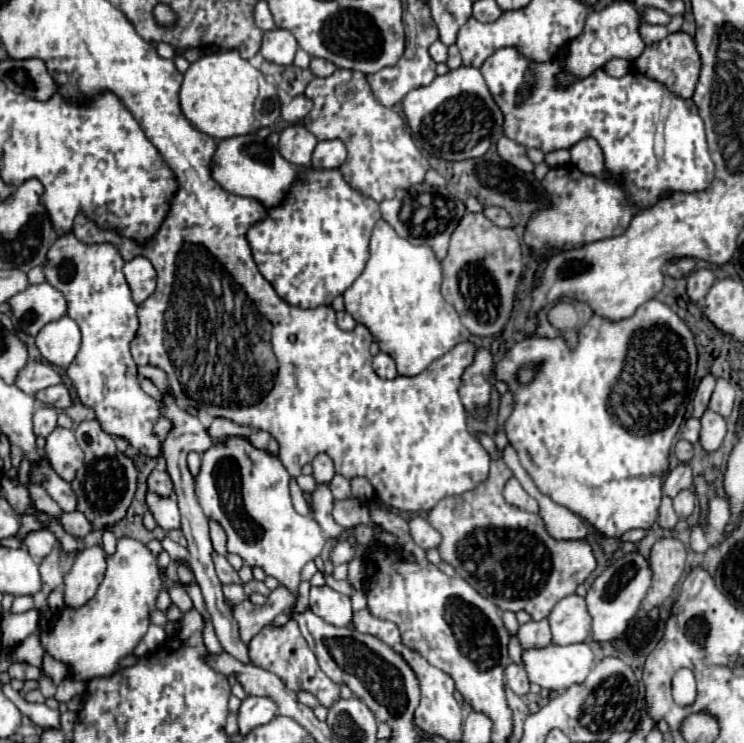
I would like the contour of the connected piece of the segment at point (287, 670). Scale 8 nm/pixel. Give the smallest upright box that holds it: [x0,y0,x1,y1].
[250,620,340,708]

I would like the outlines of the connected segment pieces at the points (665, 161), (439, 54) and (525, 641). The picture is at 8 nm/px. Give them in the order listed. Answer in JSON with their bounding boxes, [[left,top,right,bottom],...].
[[480,48,714,208],[430,40,448,62],[518,620,550,650]]

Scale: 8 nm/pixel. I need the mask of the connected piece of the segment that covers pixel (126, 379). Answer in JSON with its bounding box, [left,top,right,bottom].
[42,232,160,456]

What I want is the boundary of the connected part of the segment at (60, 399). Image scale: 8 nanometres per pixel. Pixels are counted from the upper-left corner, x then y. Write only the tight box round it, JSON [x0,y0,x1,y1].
[34,384,70,410]

